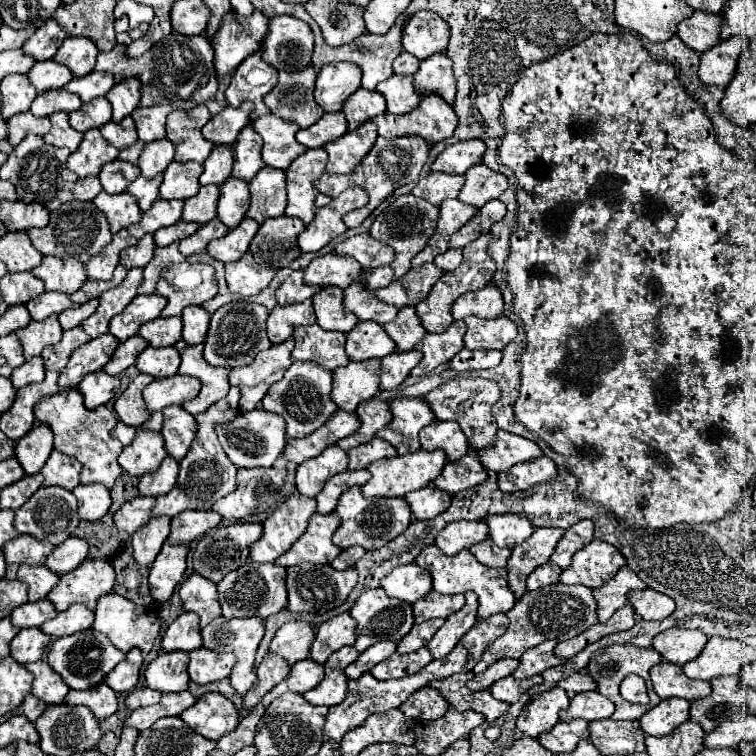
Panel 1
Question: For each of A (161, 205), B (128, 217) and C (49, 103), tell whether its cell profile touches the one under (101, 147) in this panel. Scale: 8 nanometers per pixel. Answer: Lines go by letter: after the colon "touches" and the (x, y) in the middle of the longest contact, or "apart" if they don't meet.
A: apart
B: apart
C: apart

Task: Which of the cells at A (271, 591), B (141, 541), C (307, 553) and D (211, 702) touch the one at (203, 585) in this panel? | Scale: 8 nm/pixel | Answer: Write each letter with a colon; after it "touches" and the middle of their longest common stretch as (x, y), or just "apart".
A: touches (218, 600)
B: apart
C: apart
D: apart

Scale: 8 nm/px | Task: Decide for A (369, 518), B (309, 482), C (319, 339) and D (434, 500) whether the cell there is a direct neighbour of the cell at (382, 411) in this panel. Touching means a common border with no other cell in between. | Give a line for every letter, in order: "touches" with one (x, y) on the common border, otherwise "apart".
A: apart
B: touches (340, 448)
C: apart
D: apart

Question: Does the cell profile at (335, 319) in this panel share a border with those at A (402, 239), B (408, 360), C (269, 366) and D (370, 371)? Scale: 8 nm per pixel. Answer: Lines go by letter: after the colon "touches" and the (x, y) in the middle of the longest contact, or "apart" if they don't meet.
A: apart
B: apart
C: apart
D: apart

